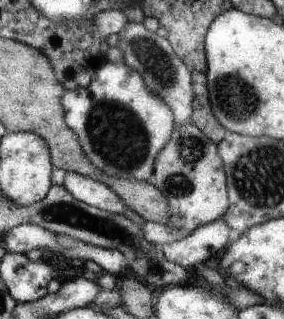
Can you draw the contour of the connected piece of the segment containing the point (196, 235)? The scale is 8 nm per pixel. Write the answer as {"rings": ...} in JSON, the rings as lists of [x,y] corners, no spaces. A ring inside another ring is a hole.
{"rings":[[[222,219],[196,228],[179,242],[160,248],[164,257],[173,264],[185,268],[199,266],[207,258],[217,256],[229,246],[231,229]]]}

